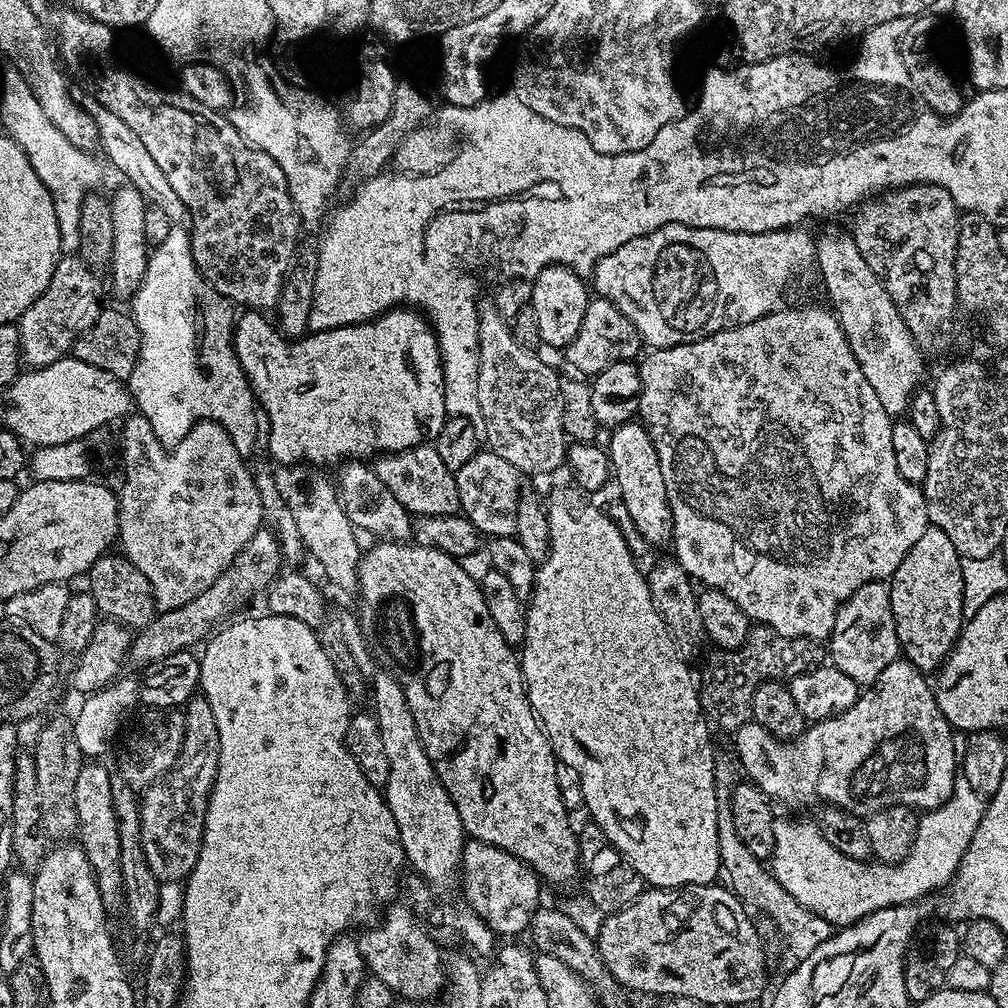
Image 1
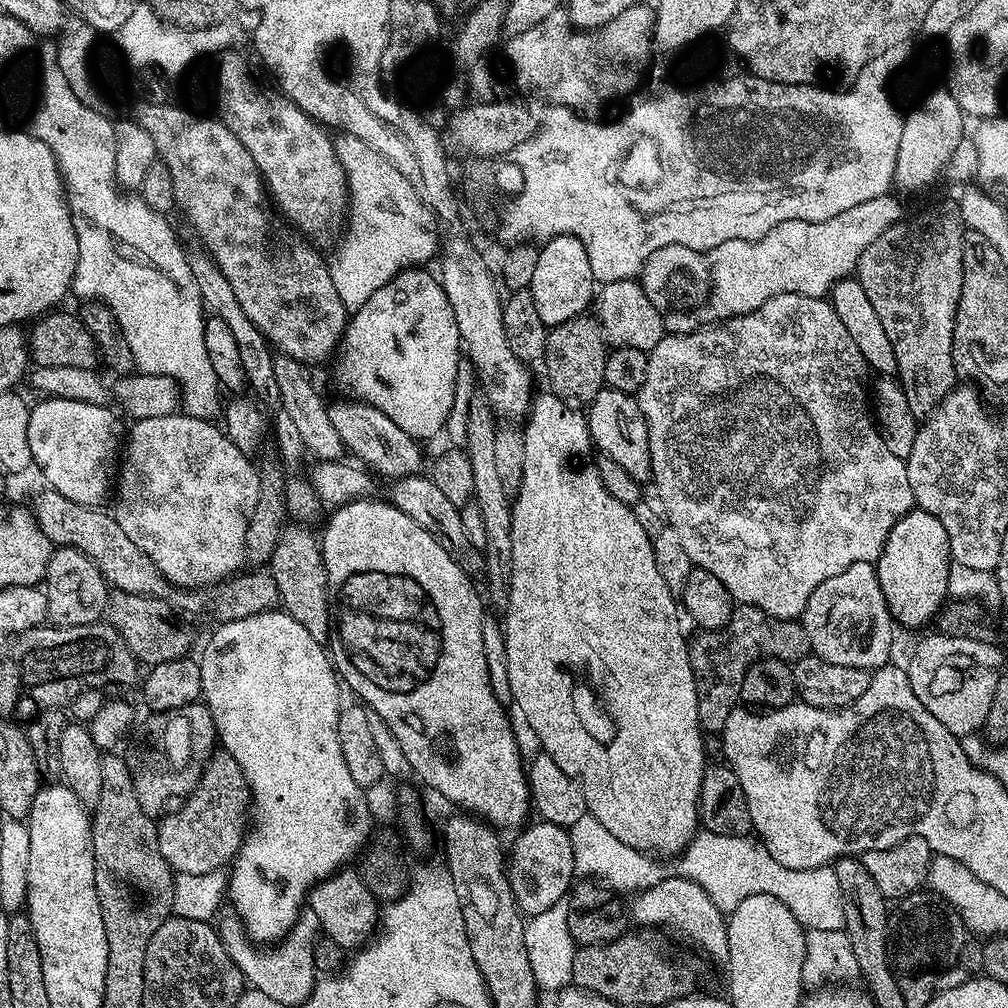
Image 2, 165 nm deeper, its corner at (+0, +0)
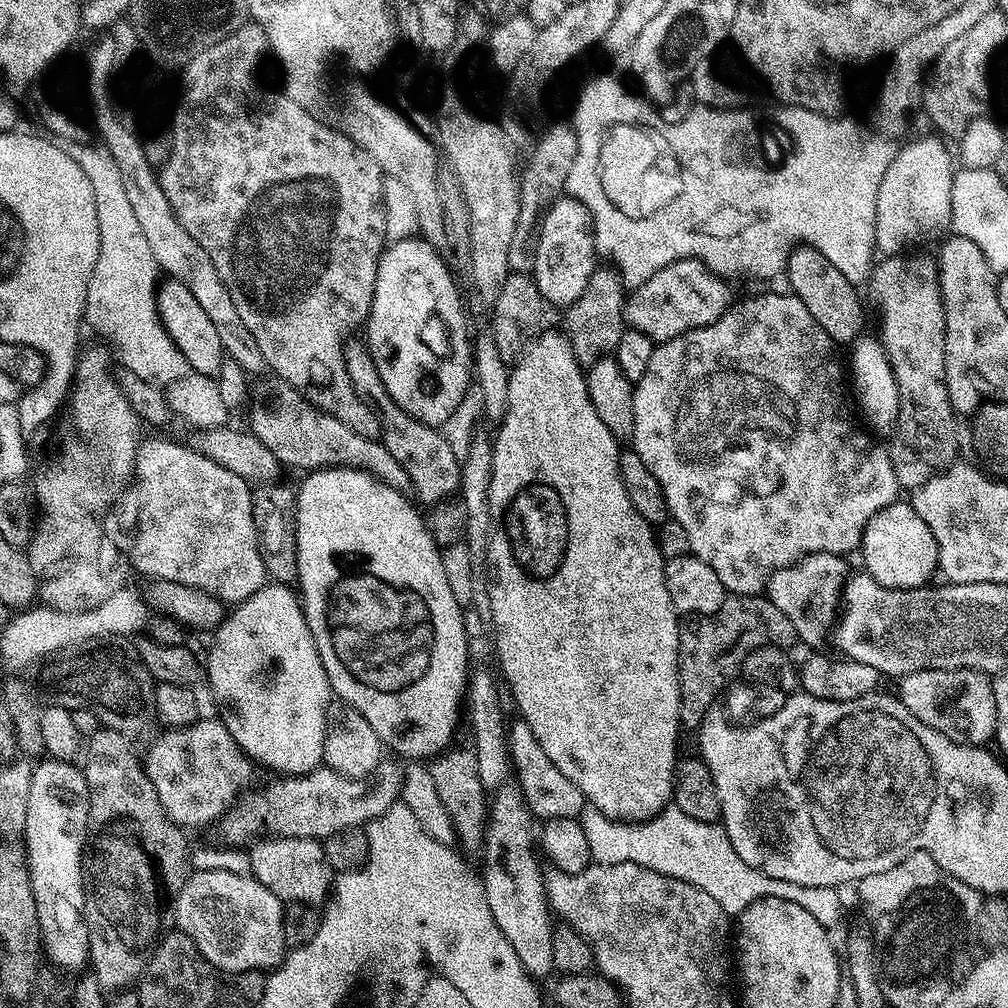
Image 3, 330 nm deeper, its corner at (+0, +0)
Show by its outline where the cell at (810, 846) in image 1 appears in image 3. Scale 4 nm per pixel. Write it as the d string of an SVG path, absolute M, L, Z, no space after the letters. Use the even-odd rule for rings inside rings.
M588 806L578 819L582 830L586 830L586 842L590 845L590 854L595 863L634 862L646 870L690 882L690 886L706 890L706 894L710 894L710 898L714 898L714 902L718 902L718 906L722 906L729 917L739 916L747 904L769 896L786 898L786 902L798 902L798 906L809 912L823 928L835 929L835 924L840 920L841 893L837 889L826 886L794 886L794 882L782 882L746 866L746 862L738 858L738 850L730 846L730 838L719 822L698 822L698 818L682 814L682 810L675 806L669 806L657 816L639 822L608 820L606 814Z

